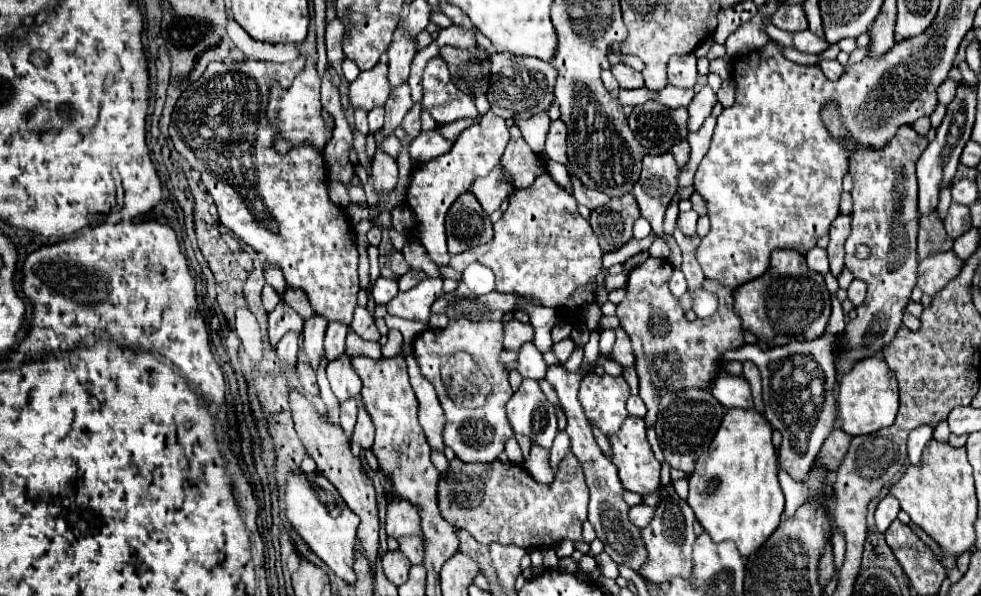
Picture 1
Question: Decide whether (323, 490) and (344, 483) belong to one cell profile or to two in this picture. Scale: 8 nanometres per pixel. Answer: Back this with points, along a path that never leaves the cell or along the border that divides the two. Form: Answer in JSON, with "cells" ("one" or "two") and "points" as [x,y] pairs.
{"cells":"two","points":[[317,470],[335,486],[347,507],[359,517],[360,523],[356,534],[357,547]]}

